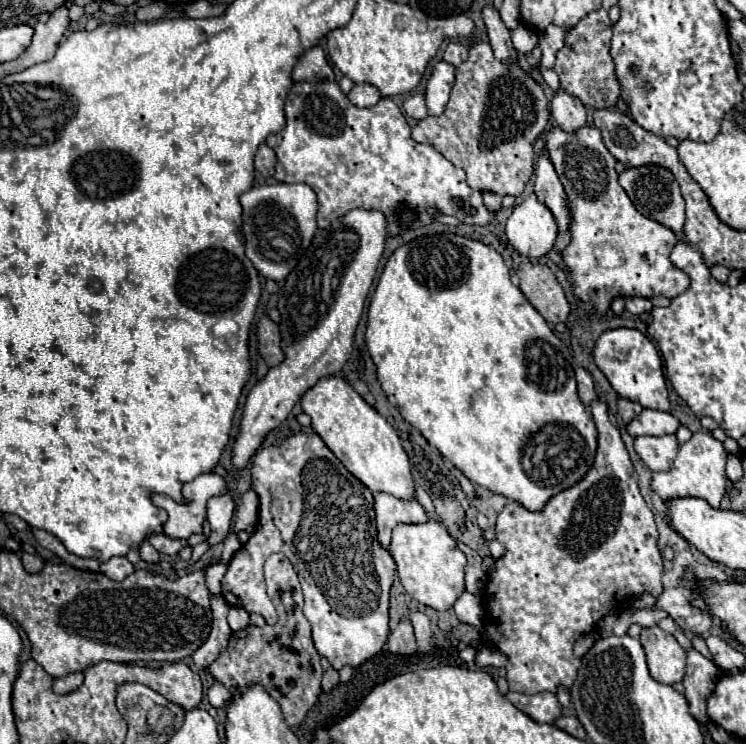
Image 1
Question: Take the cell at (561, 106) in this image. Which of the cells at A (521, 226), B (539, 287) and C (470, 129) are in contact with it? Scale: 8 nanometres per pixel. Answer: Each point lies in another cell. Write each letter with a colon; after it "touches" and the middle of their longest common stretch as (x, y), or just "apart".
A: apart
B: apart
C: touches (550, 111)

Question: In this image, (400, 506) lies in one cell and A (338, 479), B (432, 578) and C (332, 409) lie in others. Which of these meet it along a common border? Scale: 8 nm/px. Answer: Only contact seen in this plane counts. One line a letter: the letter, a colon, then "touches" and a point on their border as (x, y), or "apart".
A: touches (376, 524)
B: touches (403, 523)
C: touches (393, 495)

